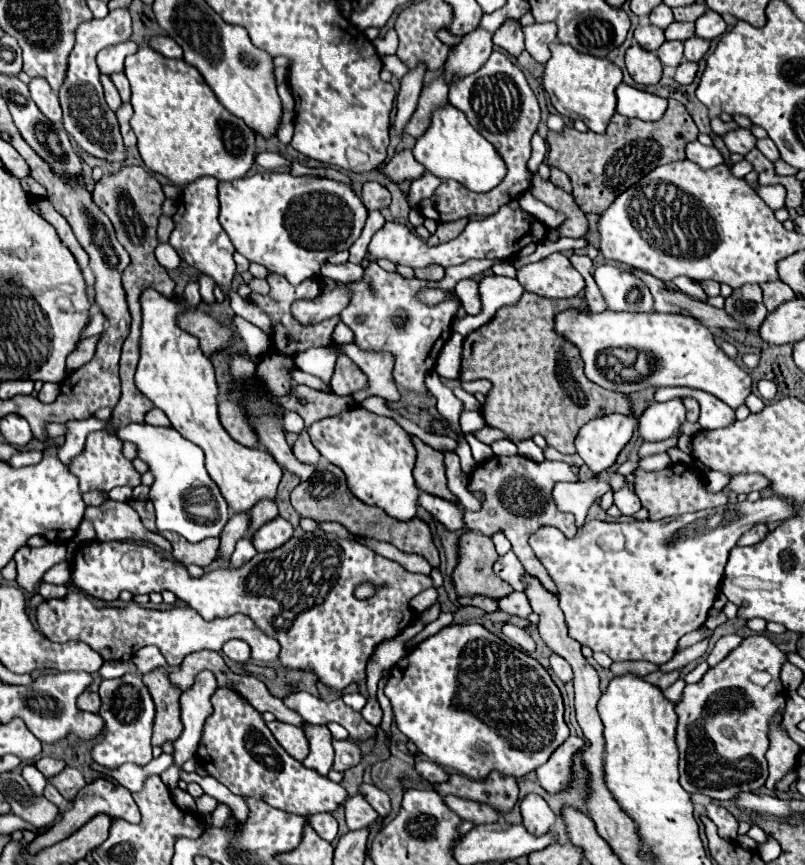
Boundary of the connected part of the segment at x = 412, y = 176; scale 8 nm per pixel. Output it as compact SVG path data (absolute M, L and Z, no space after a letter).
M400 150L392 156L392 160L384 166L384 174L392 182L402 182L402 180L416 180L424 174L424 166L414 160L412 150Z

